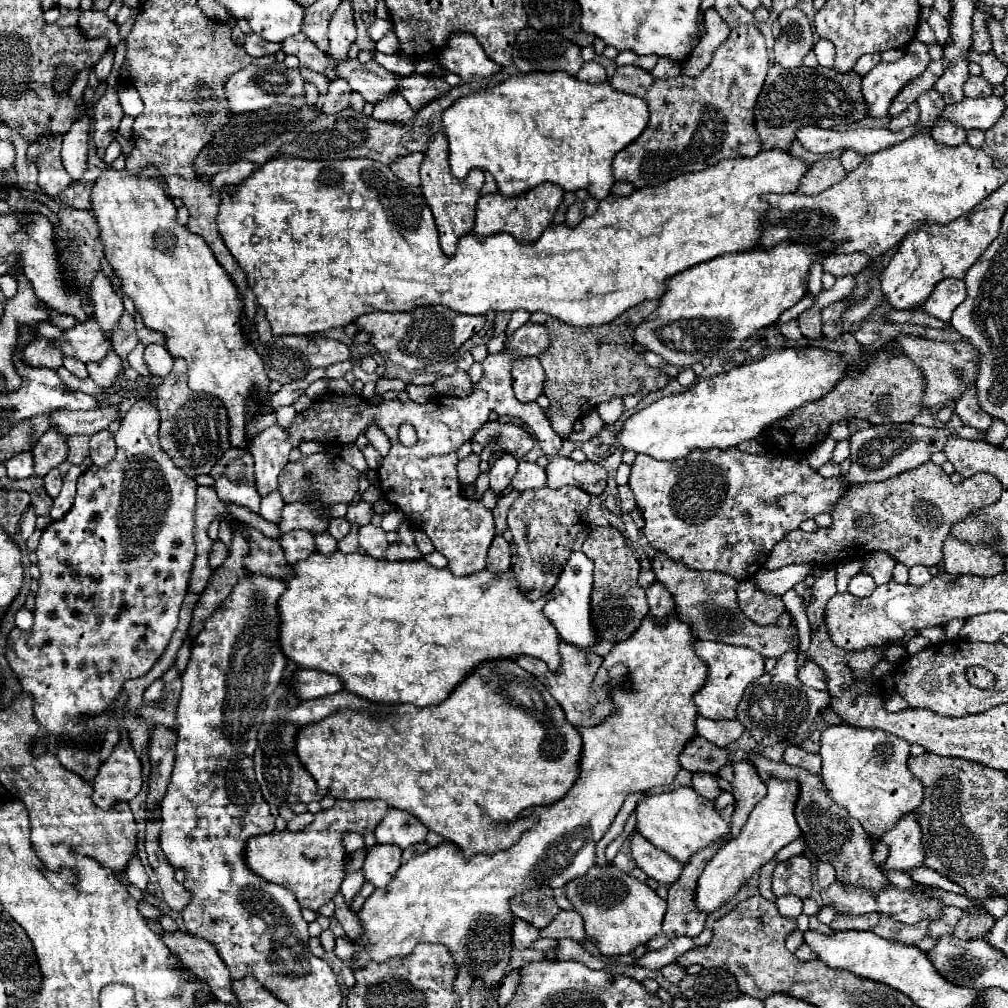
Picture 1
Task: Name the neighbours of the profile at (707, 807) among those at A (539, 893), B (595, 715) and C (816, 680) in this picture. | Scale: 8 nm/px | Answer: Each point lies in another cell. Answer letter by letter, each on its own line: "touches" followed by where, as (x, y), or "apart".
A: apart
B: apart
C: apart

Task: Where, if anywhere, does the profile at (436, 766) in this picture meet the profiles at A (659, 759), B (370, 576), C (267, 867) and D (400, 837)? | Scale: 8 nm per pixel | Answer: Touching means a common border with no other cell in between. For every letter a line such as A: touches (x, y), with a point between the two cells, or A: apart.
A: touches (496, 850)
B: touches (451, 691)
C: touches (365, 799)
D: touches (412, 814)

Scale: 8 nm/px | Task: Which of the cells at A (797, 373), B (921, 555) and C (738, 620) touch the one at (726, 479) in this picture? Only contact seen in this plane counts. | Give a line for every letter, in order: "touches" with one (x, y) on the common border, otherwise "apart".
A: touches (686, 454)
B: touches (775, 545)
C: touches (695, 569)

